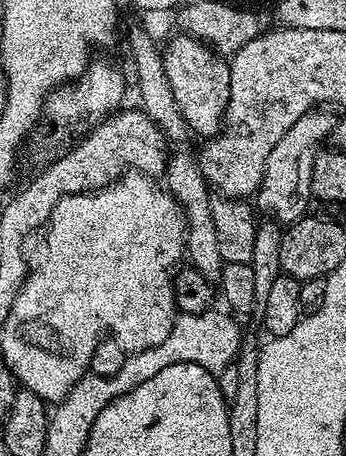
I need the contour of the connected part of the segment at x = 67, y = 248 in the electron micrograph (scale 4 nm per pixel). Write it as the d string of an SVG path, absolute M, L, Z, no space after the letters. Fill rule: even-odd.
M126 173L102 191L60 199L43 231L45 248L37 255L41 267L93 267L93 339L101 343L103 332L110 331L117 338L113 338L116 346L129 353L167 341L175 318L175 268L186 250L182 207L160 182L152 183L149 177Z

